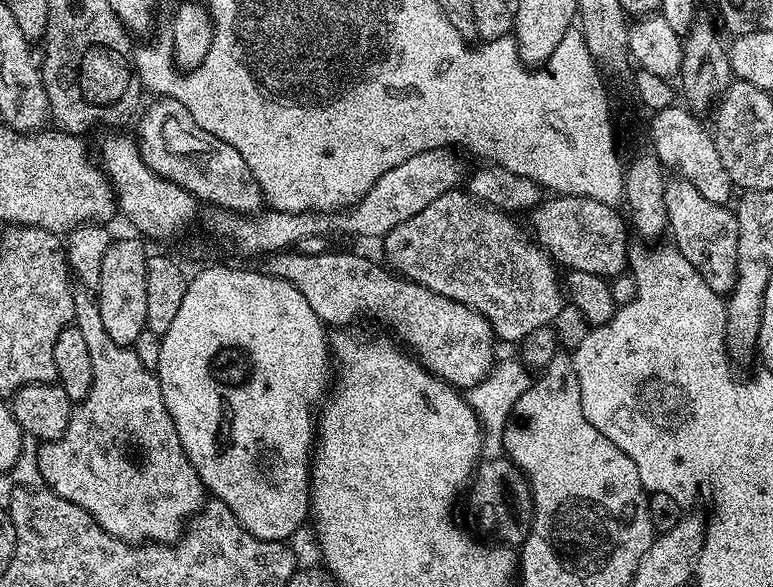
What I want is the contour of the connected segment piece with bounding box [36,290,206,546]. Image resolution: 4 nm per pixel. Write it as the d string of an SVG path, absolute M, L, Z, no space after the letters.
M88 290L74 291L74 327L82 330L86 337L86 347L90 349L90 366L94 369L94 382L86 394L86 398L79 401L72 409L72 417L66 426L64 433L56 440L50 440L39 445L36 452L36 472L41 476L43 483L51 491L57 492L66 502L74 502L74 506L82 506L114 538L125 540L127 544L137 546L151 542L153 544L174 544L186 531L186 525L206 503L206 489L204 483L198 478L194 466L190 466L190 458L186 458L186 450L182 450L182 442L178 438L178 430L174 426L174 418L170 418L170 410L166 410L166 402L162 398L162 386L160 380L156 377L155 371L146 366L138 358L138 354L131 347L122 346L106 334L106 326L102 326L102 314L98 314L95 295Z

